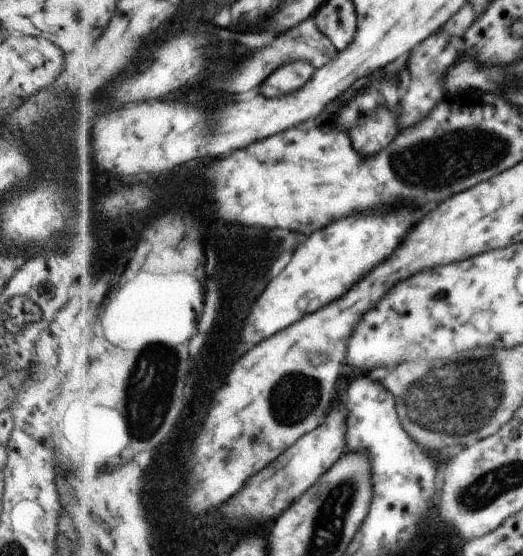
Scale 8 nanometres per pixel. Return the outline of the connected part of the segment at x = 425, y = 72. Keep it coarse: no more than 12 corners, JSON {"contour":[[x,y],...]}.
{"contour":[[430,36],[410,60],[402,126],[416,124],[444,98],[458,38]]}

